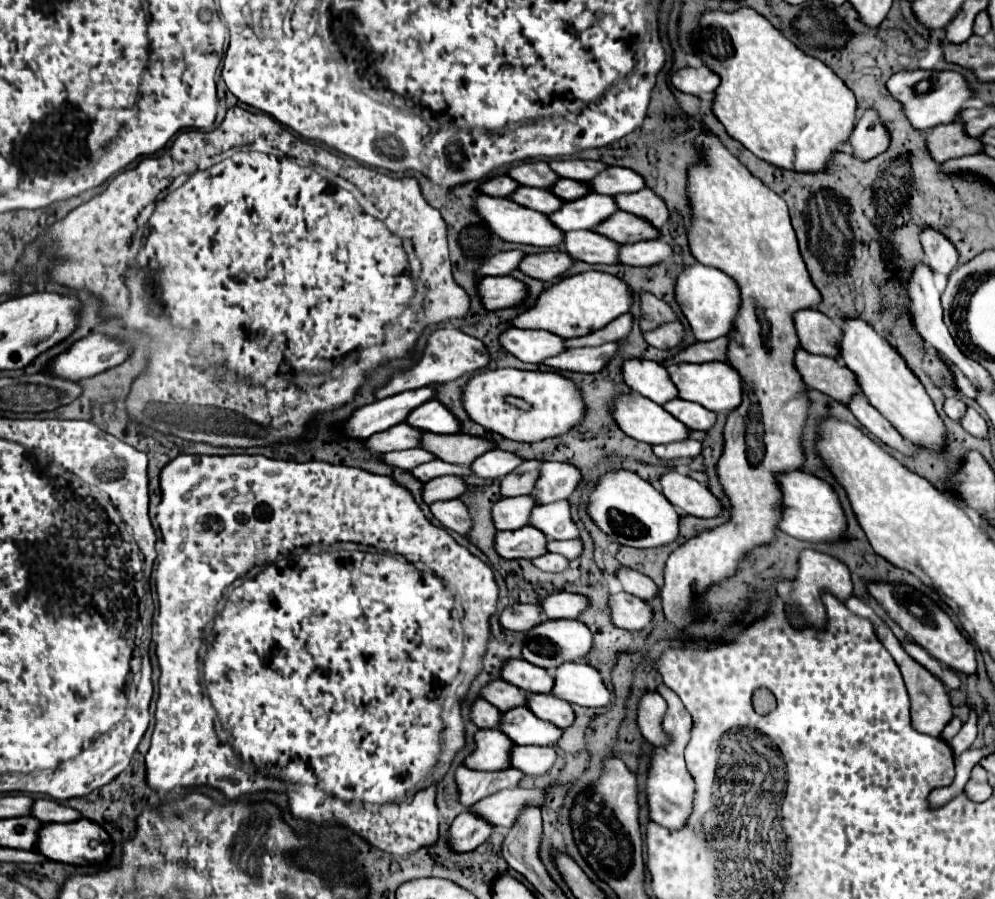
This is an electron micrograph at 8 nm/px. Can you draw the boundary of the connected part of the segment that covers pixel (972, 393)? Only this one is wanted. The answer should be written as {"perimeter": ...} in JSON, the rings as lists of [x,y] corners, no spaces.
{"perimeter":[[[946,360],[950,366],[952,366],[952,370],[954,370],[954,376],[956,376],[956,384],[958,384],[958,390],[966,396],[966,398],[976,398],[976,390],[974,390],[974,386],[964,378],[964,374],[950,362],[950,360]]]}

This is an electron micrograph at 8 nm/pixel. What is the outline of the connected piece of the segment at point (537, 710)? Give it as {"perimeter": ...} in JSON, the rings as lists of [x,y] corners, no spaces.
{"perimeter":[[[528,694],[528,710],[532,710],[542,720],[554,722],[560,728],[574,724],[572,706],[550,694]]]}

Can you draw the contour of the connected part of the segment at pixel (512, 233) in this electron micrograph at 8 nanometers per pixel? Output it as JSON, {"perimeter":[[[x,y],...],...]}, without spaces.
{"perimeter":[[[480,196],[476,202],[476,212],[490,224],[492,232],[502,236],[506,242],[516,242],[516,244],[532,244],[540,248],[560,248],[562,240],[566,238],[566,232],[558,232],[554,224],[550,224],[550,218],[542,212],[530,210],[526,206],[520,206],[518,202],[510,198],[494,198],[494,196]]]}

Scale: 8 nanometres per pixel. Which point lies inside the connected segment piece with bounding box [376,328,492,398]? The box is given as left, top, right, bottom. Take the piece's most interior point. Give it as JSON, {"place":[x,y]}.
{"place":[450,353]}

